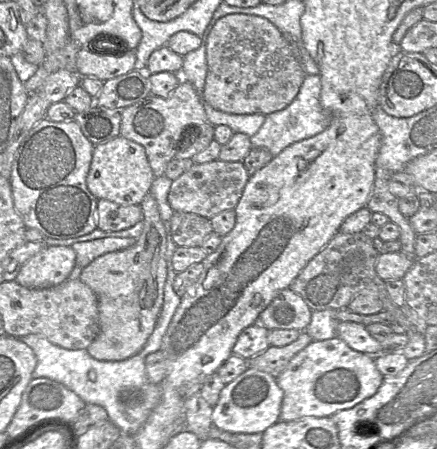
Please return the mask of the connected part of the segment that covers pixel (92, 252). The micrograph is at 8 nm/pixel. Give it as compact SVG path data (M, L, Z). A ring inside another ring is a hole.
M107 237L78 242L73 244L71 247L76 253L76 266L83 269L99 256L127 249L135 245L135 243L136 238L132 237Z

